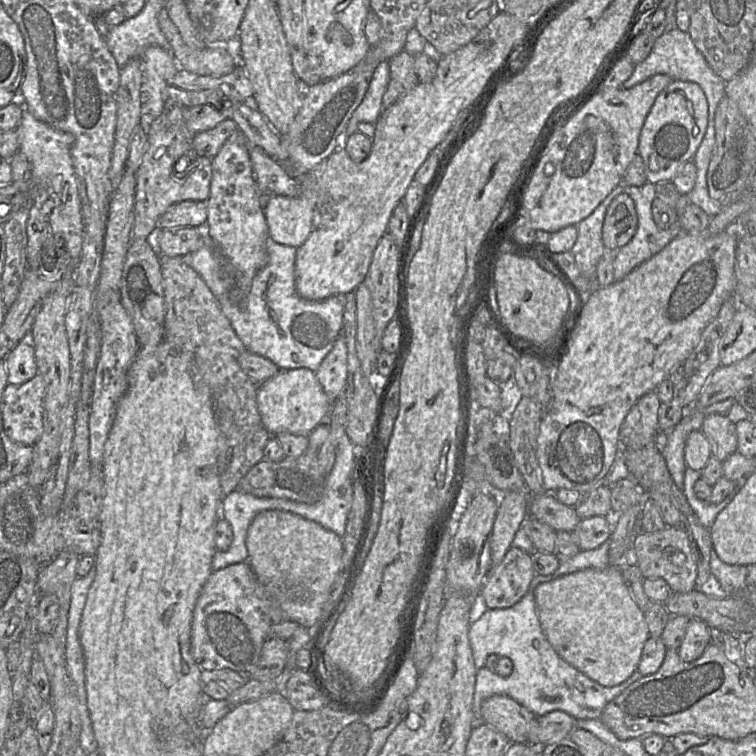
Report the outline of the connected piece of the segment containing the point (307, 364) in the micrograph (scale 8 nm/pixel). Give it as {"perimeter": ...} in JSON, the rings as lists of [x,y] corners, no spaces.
{"perimeter":[[[270,236],[266,248],[266,264],[253,278],[249,291],[239,295],[235,288],[235,273],[213,246],[211,239],[210,243],[206,243],[199,249],[180,258],[204,280],[247,351],[269,359],[280,370],[307,368],[316,372],[341,334],[345,295],[333,295],[317,301],[302,298],[296,290],[295,259],[297,248],[276,243]]]}

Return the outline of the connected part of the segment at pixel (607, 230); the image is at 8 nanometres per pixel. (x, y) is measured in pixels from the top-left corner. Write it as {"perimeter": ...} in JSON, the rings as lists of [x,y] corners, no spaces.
{"perimeter":[[[622,193],[609,205],[602,228],[602,241],[606,249],[617,251],[634,236],[638,217],[634,201]]]}

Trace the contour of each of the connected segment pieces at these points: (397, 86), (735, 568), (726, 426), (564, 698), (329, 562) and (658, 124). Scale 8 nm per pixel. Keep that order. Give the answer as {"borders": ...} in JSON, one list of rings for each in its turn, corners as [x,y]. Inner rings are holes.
{"borders":[[[[405,49],[389,59],[389,69],[390,79],[382,99],[383,110],[396,103],[419,83],[414,69],[414,55]]],[[[712,547],[710,571],[720,582],[727,593],[727,597],[744,597],[748,589],[747,566],[730,565],[721,561]]],[[[725,414],[707,415],[701,431],[710,444],[711,455],[722,463],[737,450],[735,423]]],[[[610,538],[597,548],[585,551],[581,550],[577,555],[573,556],[569,560],[560,562],[557,570],[552,574],[535,574],[529,585],[527,593],[515,605],[509,608],[488,609],[478,620],[471,623],[468,637],[473,653],[474,664],[477,669],[473,699],[474,718],[482,718],[481,705],[485,699],[493,695],[506,695],[526,707],[536,716],[543,716],[549,712],[559,710],[566,712],[576,719],[599,719],[603,709],[610,701],[620,695],[632,683],[643,677],[643,675],[636,670],[627,680],[613,687],[605,687],[591,680],[556,653],[546,639],[537,615],[534,591],[538,585],[557,579],[565,574],[570,574],[583,569],[606,568],[609,565],[609,547]],[[490,654],[496,654],[499,657],[507,657],[512,661],[513,670],[508,677],[501,677],[485,667],[486,659]]],[[[265,510],[251,522],[246,536],[248,563],[258,582],[279,604],[287,619],[310,628],[323,614],[323,605],[340,571],[341,537],[300,515]]],[[[674,80],[657,96],[642,127],[638,153],[643,159],[647,181],[670,182],[693,157],[708,124],[708,102],[694,82]]]]}

